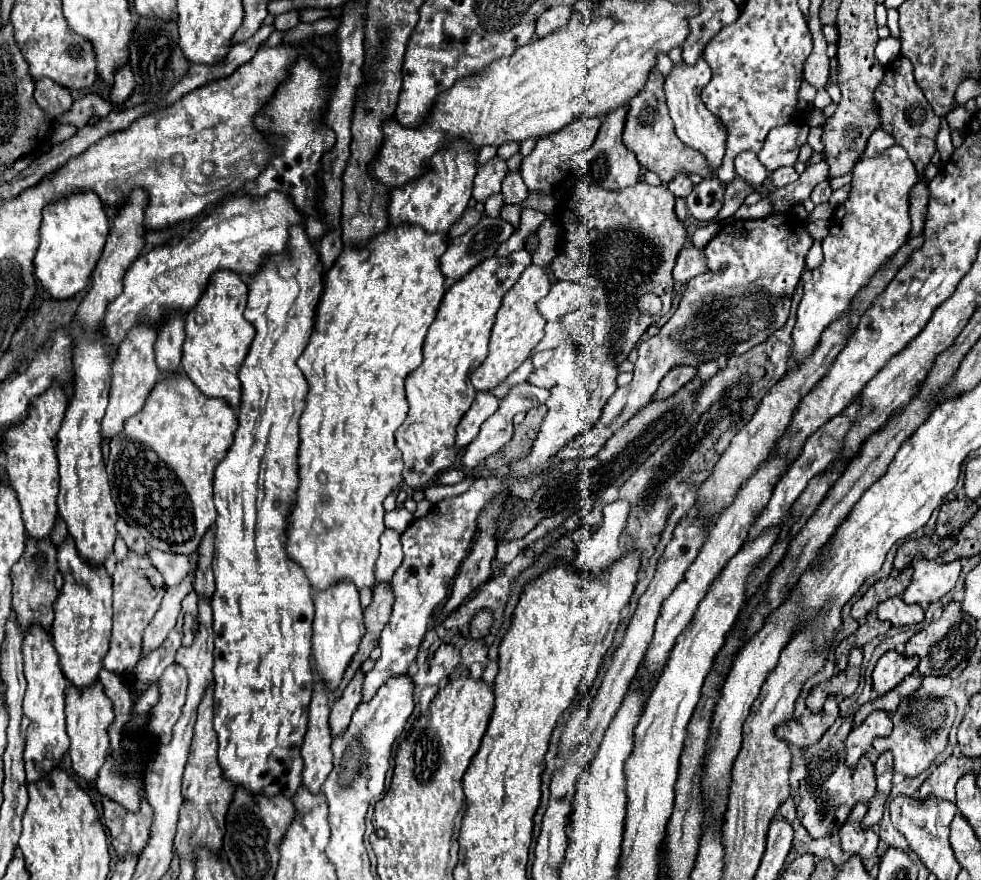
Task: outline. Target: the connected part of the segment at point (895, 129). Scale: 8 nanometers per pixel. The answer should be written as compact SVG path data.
M893 61L885 67L885 77L881 79L879 87L875 89L875 101L879 105L881 129L891 133L895 143L901 145L909 153L909 159L913 161L915 169L919 171L919 177L923 177L925 165L931 161L933 153L937 151L935 137L939 133L941 119L933 113L923 91L917 87L917 83L913 79L911 61Z

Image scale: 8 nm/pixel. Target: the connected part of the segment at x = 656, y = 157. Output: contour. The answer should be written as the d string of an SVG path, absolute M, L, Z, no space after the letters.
M653 69L649 73L645 87L629 101L623 141L625 141L627 149L631 149L637 155L637 161L641 163L641 167L657 173L663 183L671 181L673 177L677 177L681 173L685 173L685 175L695 173L701 177L711 177L711 169L709 169L709 163L705 161L705 157L701 157L701 153L695 153L695 149L689 149L675 135L673 121L671 121L667 105L665 105L663 81L665 81L665 77L661 77L661 73L657 73L657 69Z

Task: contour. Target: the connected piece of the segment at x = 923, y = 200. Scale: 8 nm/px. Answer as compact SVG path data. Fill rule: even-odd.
M919 181L919 183L913 187L913 191L911 191L911 219L913 219L911 237L923 233L925 213L927 213L927 201L929 201L929 189L927 189L927 183Z

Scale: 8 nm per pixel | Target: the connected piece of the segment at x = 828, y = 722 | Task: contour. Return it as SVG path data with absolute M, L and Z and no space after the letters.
M829 695L819 713L805 713L799 719L791 719L783 723L775 729L775 735L787 745L807 749L823 737L823 733L835 723L837 715L839 715L837 701L833 695Z

